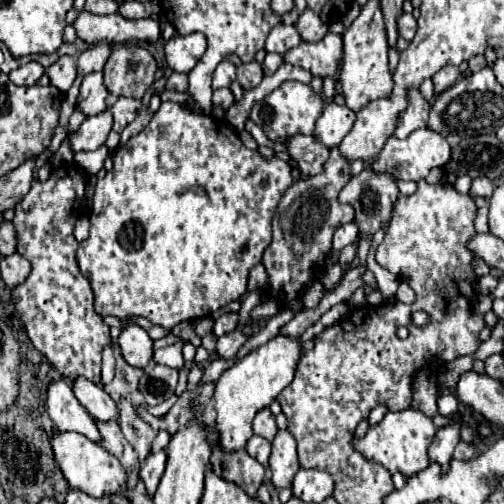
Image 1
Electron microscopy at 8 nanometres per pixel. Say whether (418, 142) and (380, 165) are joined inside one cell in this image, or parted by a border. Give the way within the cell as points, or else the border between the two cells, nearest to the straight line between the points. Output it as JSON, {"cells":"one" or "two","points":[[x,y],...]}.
{"cells":"one","points":[[407,155]]}

